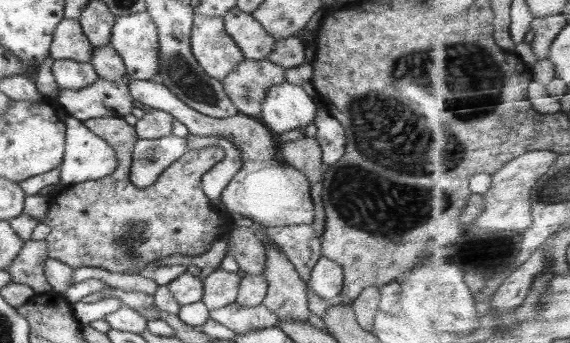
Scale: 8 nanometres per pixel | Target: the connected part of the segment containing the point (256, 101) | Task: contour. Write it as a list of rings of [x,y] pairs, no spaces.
[[[245,58],[222,80],[223,90],[241,113],[259,119],[267,91],[286,81],[284,72],[270,60]]]

